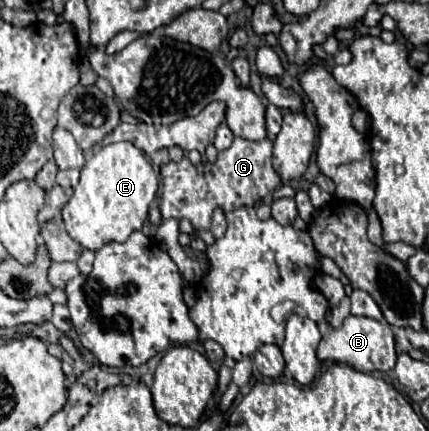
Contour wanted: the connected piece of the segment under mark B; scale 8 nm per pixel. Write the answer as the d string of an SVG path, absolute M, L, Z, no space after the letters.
M349 315L339 329L333 329L329 335L325 335L317 347L317 357L321 361L331 359L339 363L347 363L355 367L357 371L369 373L369 371L391 371L395 367L395 341L393 331L389 325L381 325L375 319L369 317L355 317Z

